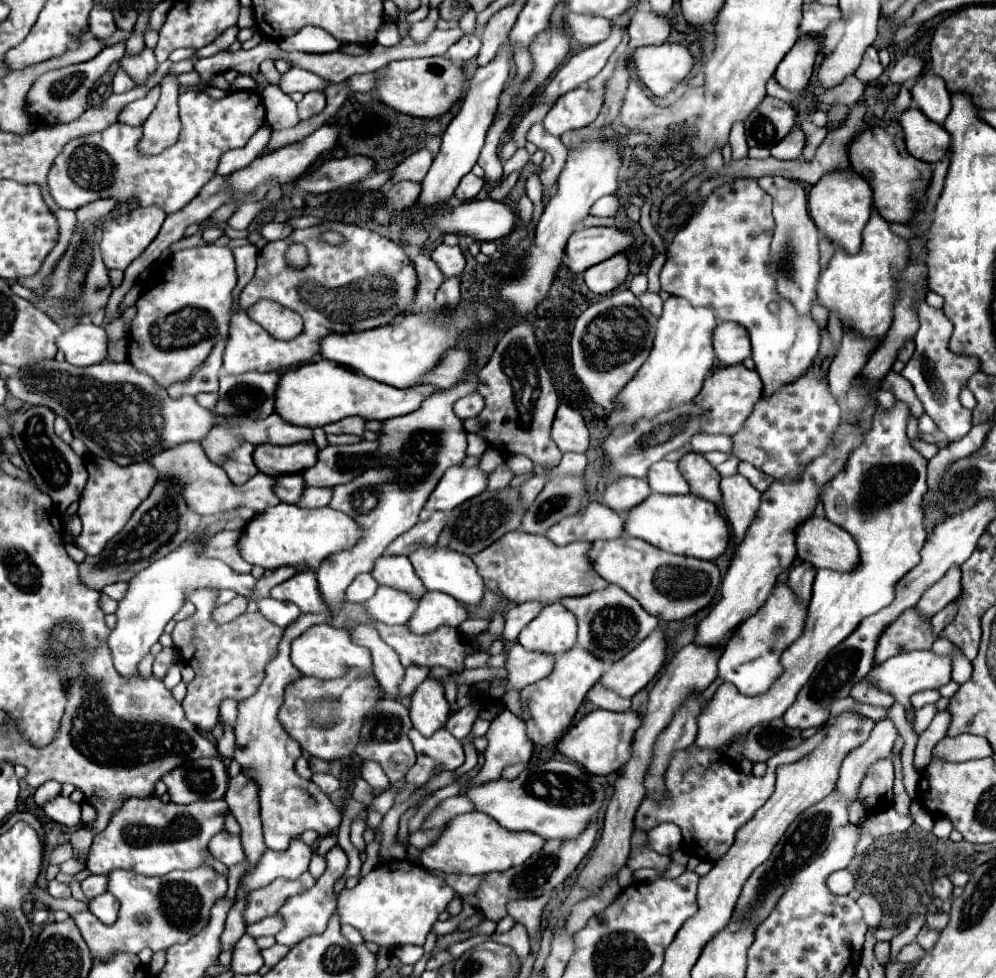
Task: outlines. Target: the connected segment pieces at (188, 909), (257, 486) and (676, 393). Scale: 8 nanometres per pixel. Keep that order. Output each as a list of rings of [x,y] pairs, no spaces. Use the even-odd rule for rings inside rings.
[[[210,866],[190,872],[174,870],[166,876],[142,876],[130,870],[112,870],[108,874],[108,892],[112,892],[120,902],[118,920],[112,926],[106,926],[90,910],[76,912],[72,918],[94,958],[108,960],[118,950],[138,954],[146,946],[158,952],[168,950],[174,944],[184,944],[192,936],[200,934],[210,920],[214,902],[224,898],[226,888],[226,878]],[[140,918],[144,918],[144,922],[140,922]]]
[[[186,442],[186,444],[174,446],[172,450],[164,450],[164,452],[156,454],[152,458],[152,464],[156,466],[160,476],[182,486],[186,504],[194,512],[198,512],[200,516],[216,514],[216,512],[222,512],[222,510],[228,510],[228,508],[234,508],[234,506],[248,506],[254,512],[262,512],[262,510],[266,510],[266,506],[280,504],[280,498],[276,496],[276,490],[274,490],[274,486],[276,486],[274,476],[256,474],[244,486],[236,486],[236,484],[230,482],[230,478],[226,476],[226,472],[222,468],[214,466],[206,458],[206,454],[204,454],[204,450],[198,442]]]
[[[670,296],[664,302],[662,316],[658,318],[652,352],[638,374],[618,394],[618,402],[622,402],[624,408],[608,414],[608,426],[616,428],[624,422],[632,424],[638,418],[652,418],[658,412],[670,410],[680,402],[692,400],[702,388],[702,382],[716,358],[712,348],[712,332],[716,326],[718,320],[710,308],[696,308],[690,306],[686,298]]]

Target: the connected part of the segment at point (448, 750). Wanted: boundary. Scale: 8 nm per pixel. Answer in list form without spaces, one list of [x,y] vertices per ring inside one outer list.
[[[412,728],[408,736],[416,750],[416,766],[406,774],[406,784],[420,788],[432,776],[444,770],[456,770],[464,764],[462,744],[448,730],[442,728],[434,736],[422,738],[422,734]]]

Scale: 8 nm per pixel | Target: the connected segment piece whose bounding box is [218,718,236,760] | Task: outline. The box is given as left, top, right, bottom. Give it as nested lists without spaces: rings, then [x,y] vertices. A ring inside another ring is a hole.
[[[220,718],[220,724],[224,726],[224,736],[218,740],[218,752],[220,752],[220,756],[222,758],[232,758],[234,756],[234,742],[236,742],[236,738],[234,738],[234,734],[230,732],[230,728],[226,726],[226,722]]]

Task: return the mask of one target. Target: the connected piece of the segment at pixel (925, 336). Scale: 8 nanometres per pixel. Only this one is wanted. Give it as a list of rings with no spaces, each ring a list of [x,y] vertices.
[[[926,302],[918,304],[918,318],[920,318],[920,330],[914,336],[914,356],[904,366],[902,376],[912,382],[916,396],[924,404],[926,414],[934,420],[936,428],[946,434],[950,442],[960,440],[968,434],[972,428],[972,410],[966,410],[960,400],[960,388],[966,384],[966,380],[978,370],[978,360],[968,356],[952,354],[948,348],[948,340],[952,334],[952,322],[946,318],[946,314],[940,308],[932,308]]]

